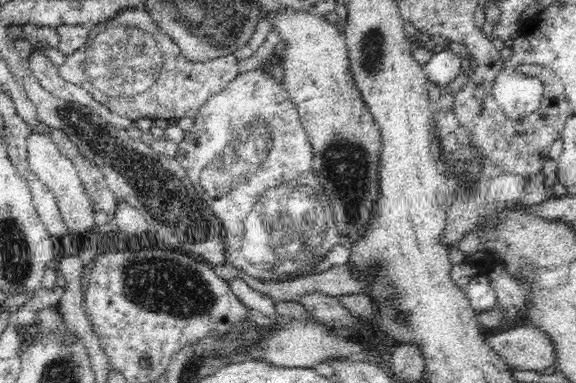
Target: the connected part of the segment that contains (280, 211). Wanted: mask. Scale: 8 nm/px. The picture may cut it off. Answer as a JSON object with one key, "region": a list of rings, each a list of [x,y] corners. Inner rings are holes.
{"region":[[[263,65],[251,71],[240,73],[226,84],[226,88],[210,96],[206,104],[200,107],[198,114],[193,119],[194,124],[190,131],[184,132],[182,135],[180,150],[178,150],[178,155],[176,155],[175,160],[186,170],[188,179],[190,179],[190,182],[192,182],[192,185],[196,189],[198,197],[203,202],[206,202],[206,204],[210,206],[210,211],[214,213],[214,216],[220,219],[221,226],[223,226],[221,230],[223,230],[227,264],[232,265],[233,268],[238,269],[238,271],[242,271],[246,273],[246,275],[260,281],[284,281],[289,280],[293,276],[310,274],[316,264],[326,260],[326,254],[332,250],[333,246],[338,244],[340,230],[336,228],[336,222],[334,222],[334,212],[332,212],[332,208],[330,208],[332,202],[330,202],[328,196],[324,194],[322,184],[318,186],[316,174],[314,174],[314,170],[310,168],[313,149],[307,133],[301,125],[299,112],[296,110],[294,103],[291,101],[290,93],[284,85],[278,83]]]}

